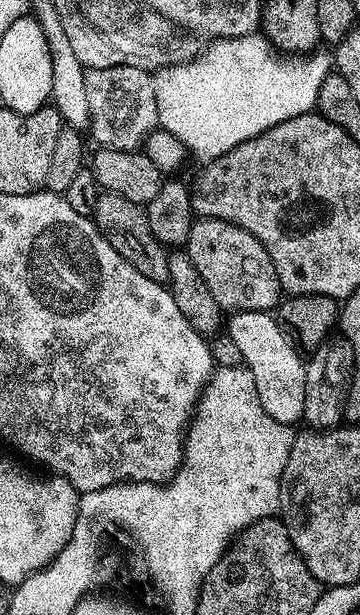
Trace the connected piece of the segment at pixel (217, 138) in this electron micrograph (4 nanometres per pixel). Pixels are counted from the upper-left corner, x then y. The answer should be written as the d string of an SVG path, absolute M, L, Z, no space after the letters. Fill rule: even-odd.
M259 33L217 39L191 62L177 63L154 72L158 126L173 133L173 137L177 137L194 158L196 155L202 161L210 161L221 157L238 143L265 133L281 121L289 121L289 117L316 110L321 81L333 71L332 56L319 54L311 53L306 58L284 57L273 53L271 44Z

